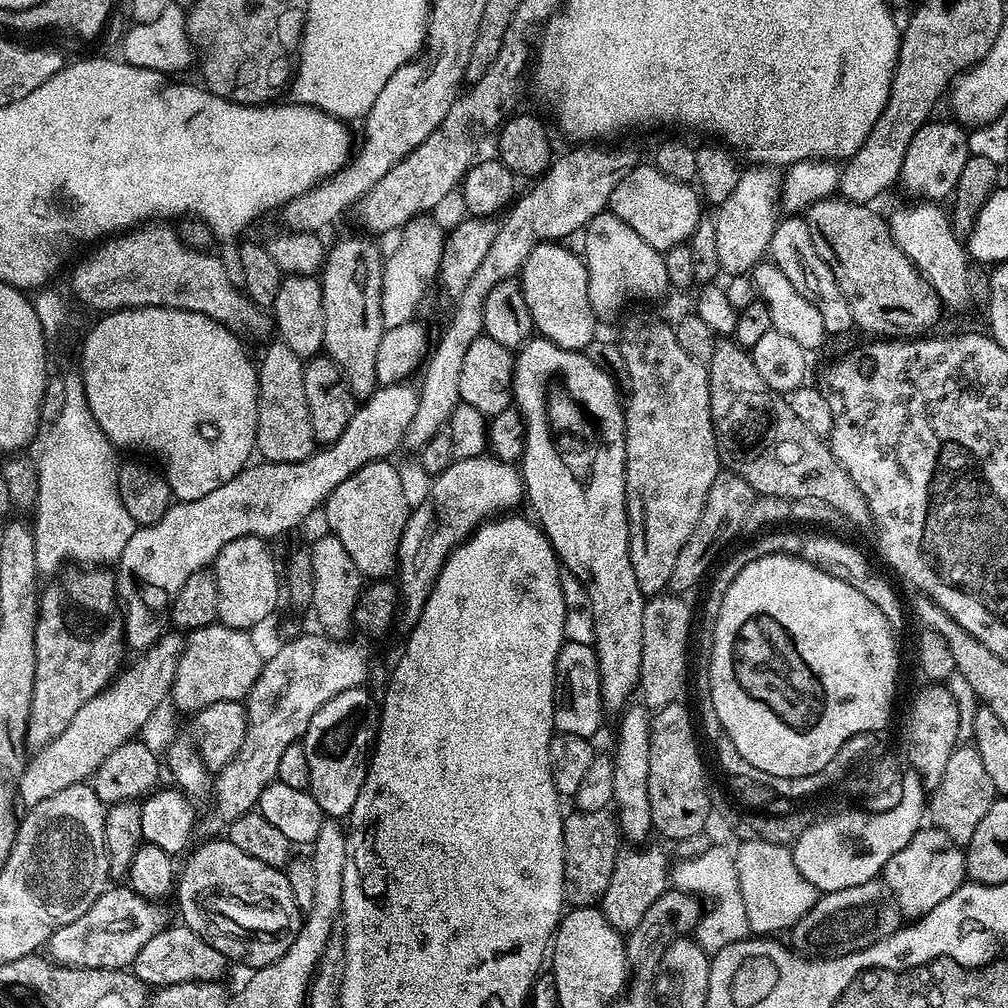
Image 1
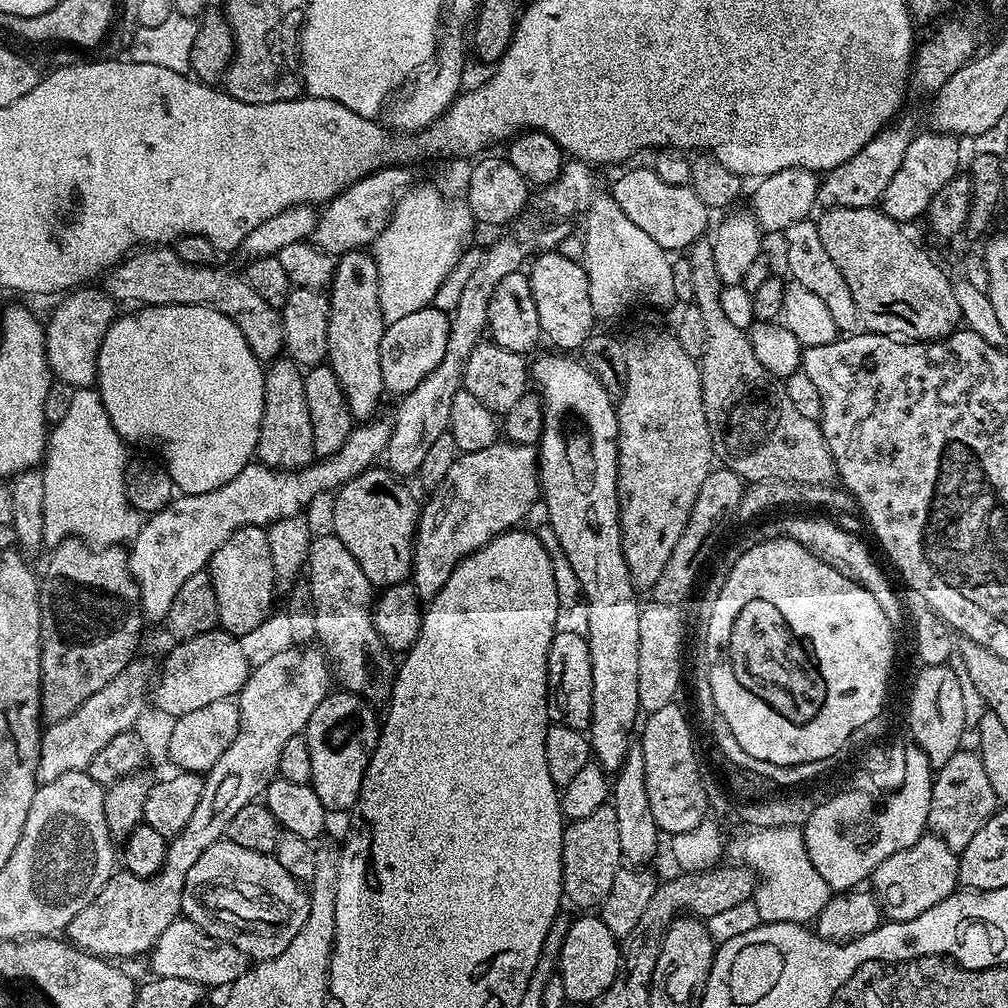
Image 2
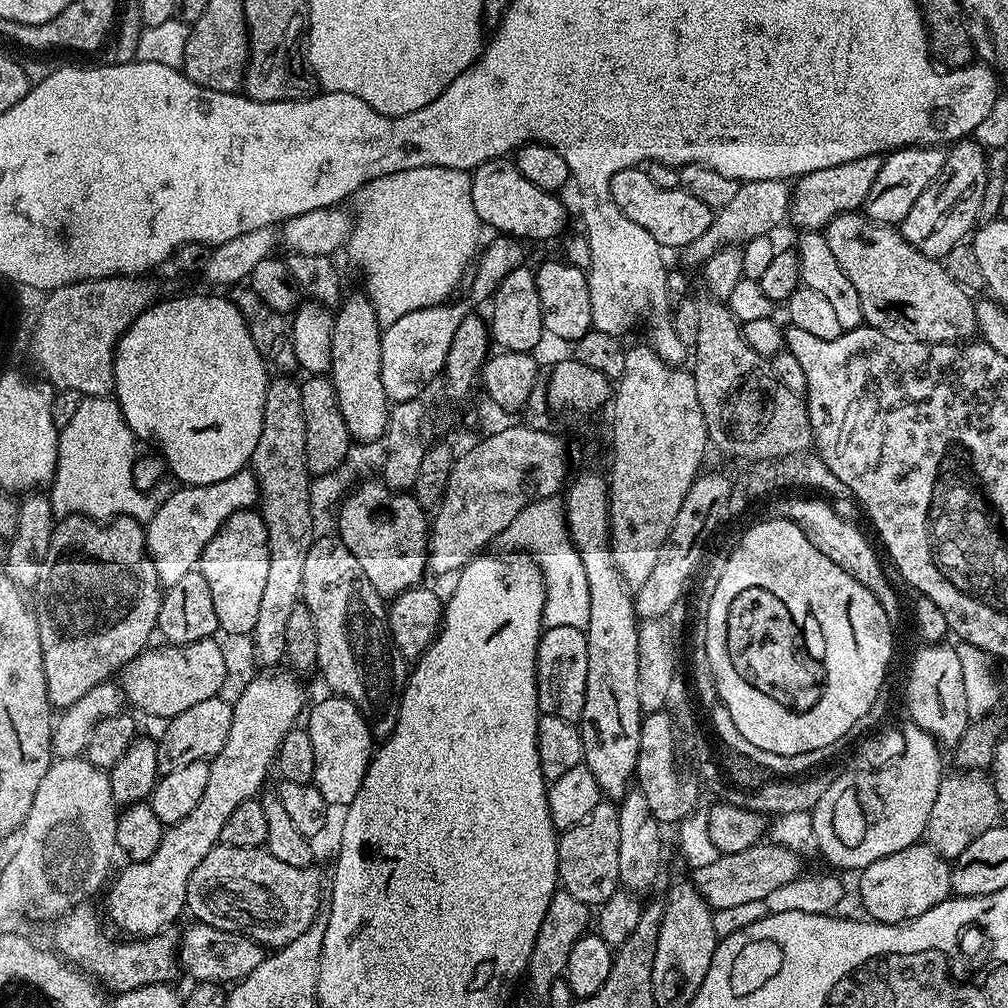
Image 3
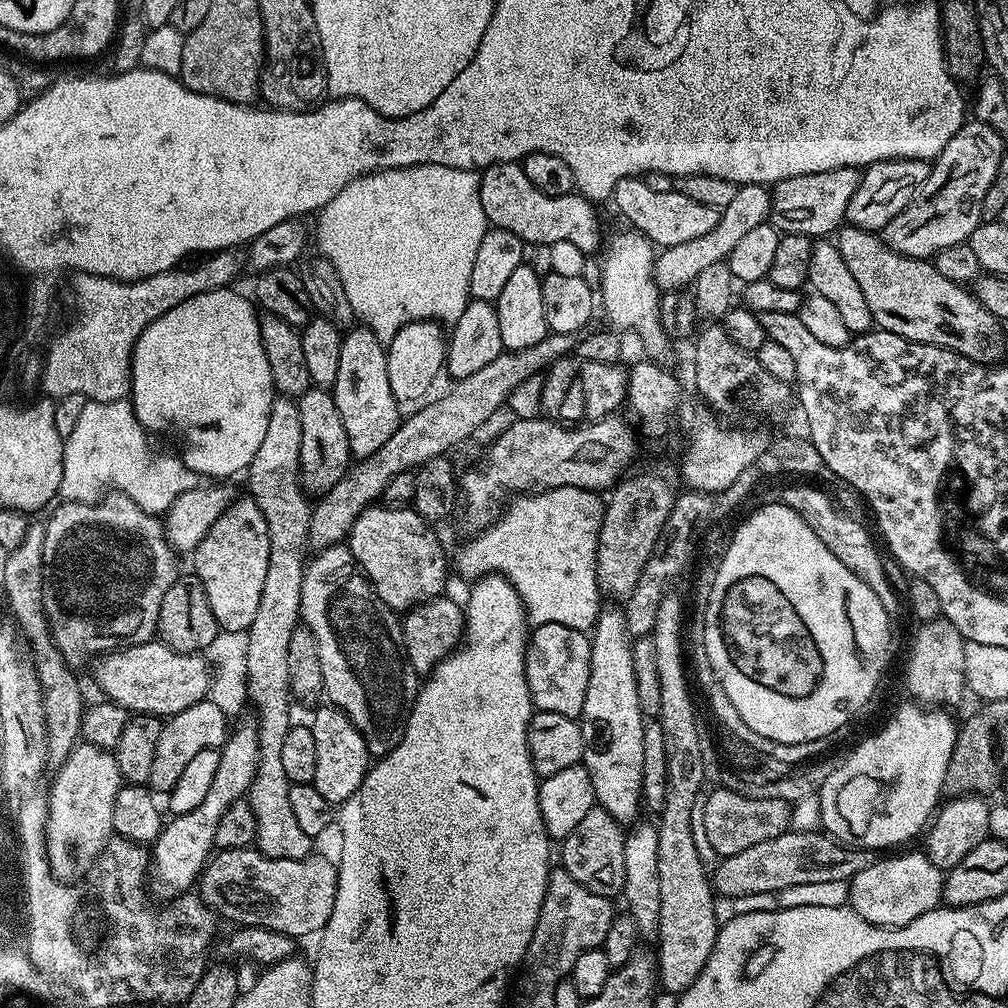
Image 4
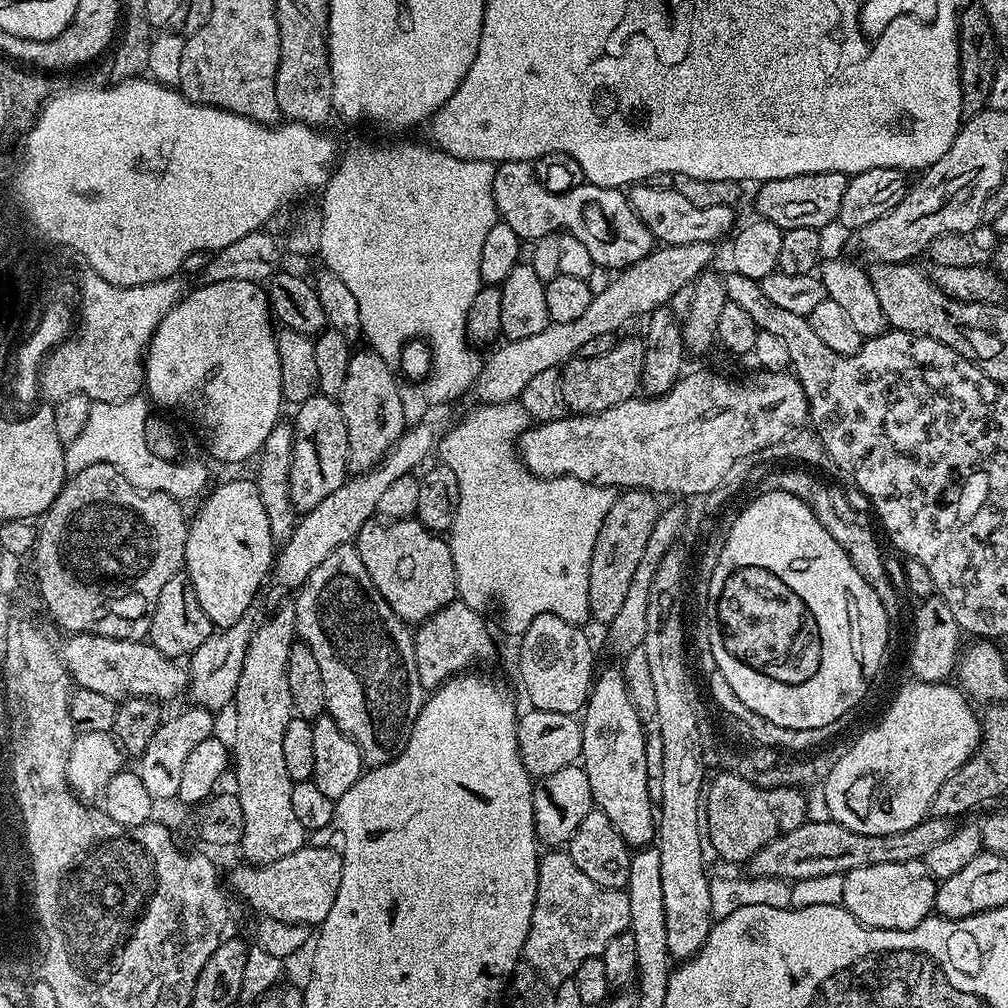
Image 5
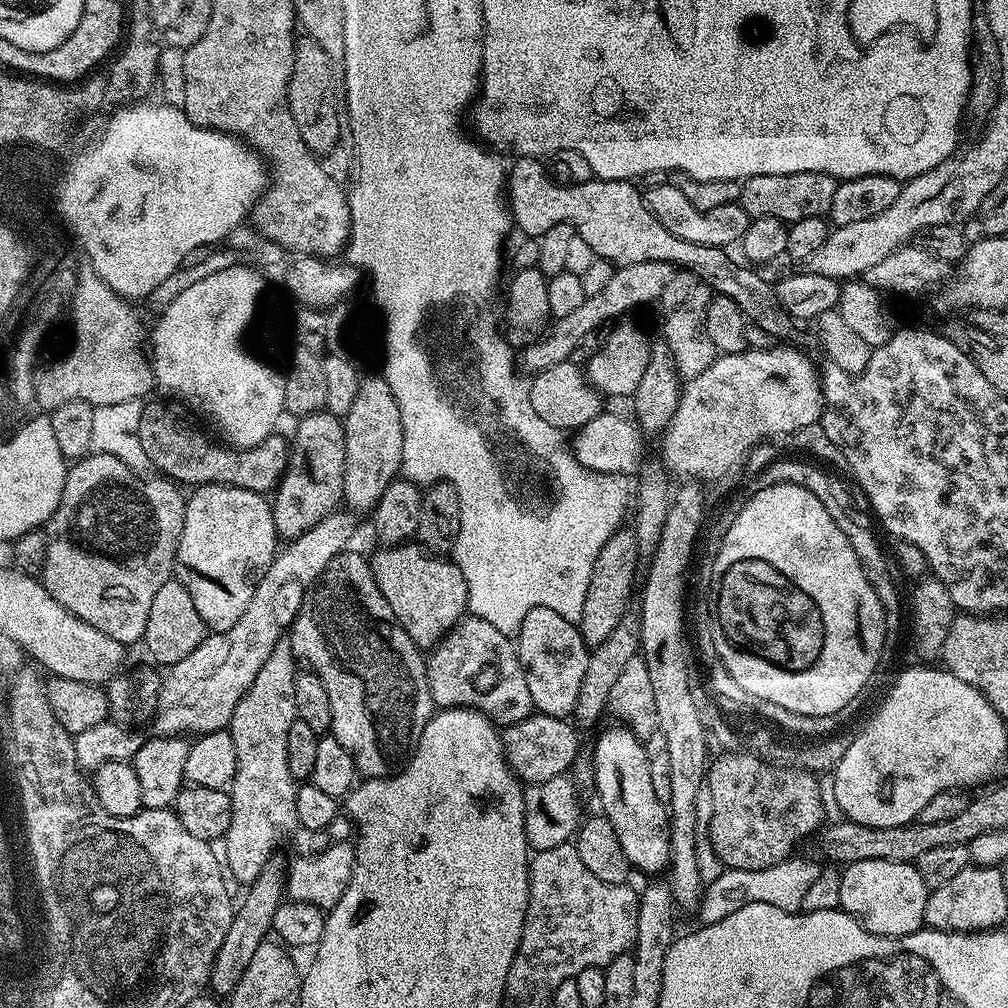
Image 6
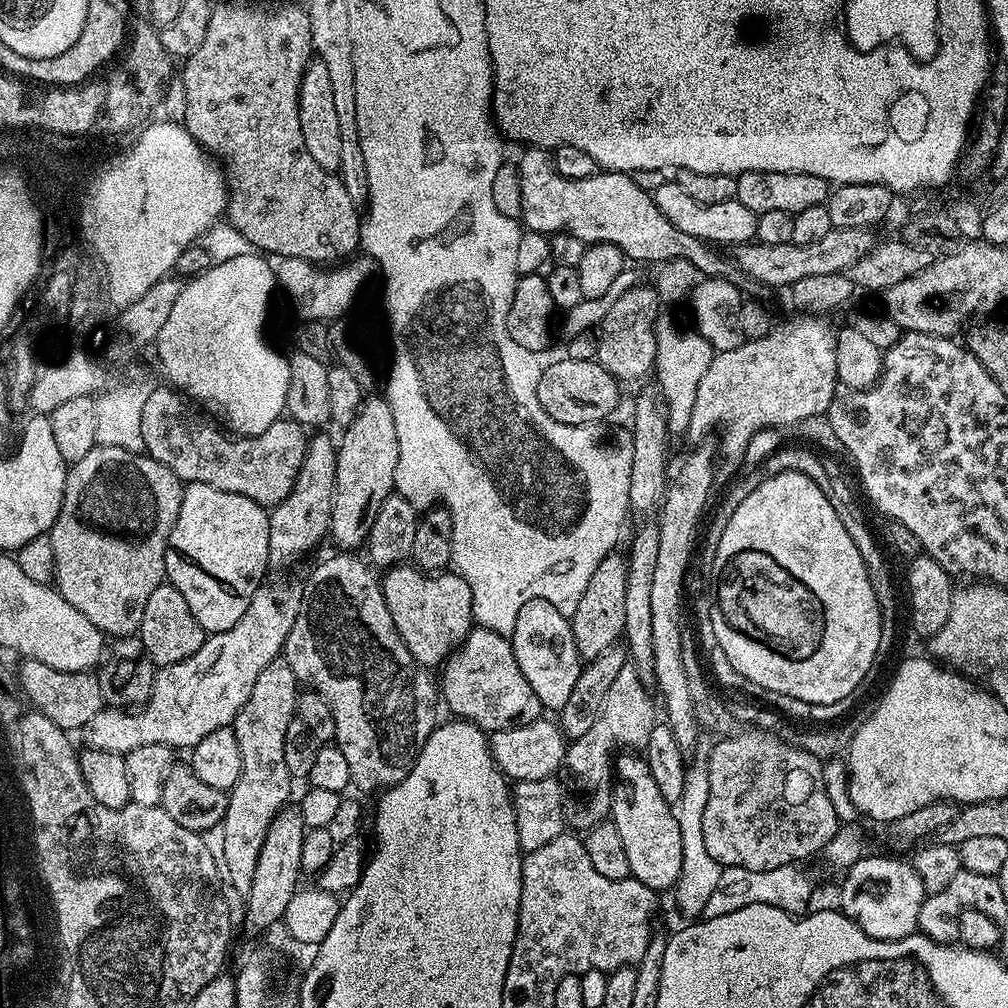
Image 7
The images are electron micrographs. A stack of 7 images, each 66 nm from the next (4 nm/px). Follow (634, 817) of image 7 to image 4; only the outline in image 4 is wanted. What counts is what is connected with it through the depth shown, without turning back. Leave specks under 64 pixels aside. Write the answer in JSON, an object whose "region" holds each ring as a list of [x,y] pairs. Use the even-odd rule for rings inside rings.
{"region":[[[605,607],[596,619],[590,639],[592,669],[586,686],[586,702],[582,702],[578,717],[584,747],[582,763],[593,783],[595,803],[605,808],[619,824],[628,826],[642,809],[642,742],[646,713],[638,698],[638,684],[634,682],[633,641],[625,628],[623,611],[619,607]]]}

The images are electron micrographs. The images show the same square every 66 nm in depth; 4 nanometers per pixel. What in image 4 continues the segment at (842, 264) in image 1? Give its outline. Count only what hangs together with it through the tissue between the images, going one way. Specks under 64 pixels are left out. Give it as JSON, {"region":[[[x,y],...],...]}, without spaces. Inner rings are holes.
{"region":[[[851,226],[841,227],[835,233],[834,243],[840,247],[842,262],[846,262],[850,274],[854,274],[854,279],[861,287],[870,305],[873,325],[879,331],[898,334],[919,344],[937,344],[985,366],[999,361],[996,359],[1004,352],[1005,325],[994,314],[990,314],[990,310],[986,310],[986,306],[982,306],[982,302],[965,285],[950,282],[950,278],[942,278],[935,263],[898,254],[877,233]]]}

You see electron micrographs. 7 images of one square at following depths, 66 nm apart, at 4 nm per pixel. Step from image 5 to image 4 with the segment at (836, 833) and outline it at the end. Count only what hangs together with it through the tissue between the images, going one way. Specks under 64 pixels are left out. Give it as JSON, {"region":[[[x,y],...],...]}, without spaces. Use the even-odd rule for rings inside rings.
{"region":[[[789,830],[778,838],[770,838],[766,842],[758,842],[758,846],[750,846],[750,850],[742,850],[742,854],[723,857],[716,872],[714,868],[711,873],[710,879],[713,889],[720,896],[744,896],[767,892],[779,894],[790,886],[806,882],[851,881],[852,876],[866,870],[866,866],[870,866],[873,859],[871,851],[841,844],[823,830]]]}

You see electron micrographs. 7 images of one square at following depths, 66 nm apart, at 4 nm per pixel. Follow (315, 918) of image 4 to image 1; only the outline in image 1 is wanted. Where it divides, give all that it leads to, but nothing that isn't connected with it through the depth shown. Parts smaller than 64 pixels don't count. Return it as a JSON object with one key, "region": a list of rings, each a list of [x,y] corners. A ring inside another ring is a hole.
{"region":[[[227,838],[208,839],[212,840],[198,845],[196,849],[193,847],[187,853],[188,861],[181,872],[179,869],[174,884],[174,900],[180,903],[179,919],[184,926],[224,955],[228,962],[237,960],[245,964],[248,970],[273,964],[282,958],[282,954],[286,954],[286,950],[290,950],[294,938],[300,933],[302,910],[292,896],[287,875],[281,869],[266,866],[266,862],[258,862],[258,858],[250,858],[250,854],[242,854],[242,850],[238,850],[238,846],[231,844]]]}

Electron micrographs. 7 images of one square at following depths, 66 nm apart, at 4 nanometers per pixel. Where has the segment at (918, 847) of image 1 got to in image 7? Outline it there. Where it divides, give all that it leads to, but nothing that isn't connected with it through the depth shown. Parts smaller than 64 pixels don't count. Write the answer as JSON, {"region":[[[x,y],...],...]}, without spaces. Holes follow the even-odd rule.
{"region":[[[865,855],[848,871],[843,873],[840,889],[842,890],[842,906],[840,911],[849,916],[867,936],[875,940],[901,940],[913,935],[919,929],[918,914],[922,910],[925,890],[922,880],[912,869],[911,863],[891,860],[888,856]]]}

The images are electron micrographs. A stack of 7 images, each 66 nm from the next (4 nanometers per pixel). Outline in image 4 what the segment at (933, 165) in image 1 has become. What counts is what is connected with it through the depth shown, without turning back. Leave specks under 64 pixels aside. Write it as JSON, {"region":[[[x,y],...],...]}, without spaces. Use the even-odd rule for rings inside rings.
{"region":[[[883,160],[867,165],[858,182],[858,190],[854,190],[854,198],[850,198],[850,206],[846,206],[845,221],[851,227],[879,233],[895,216],[902,214],[906,206],[910,206],[931,173],[932,164],[927,160]]]}

